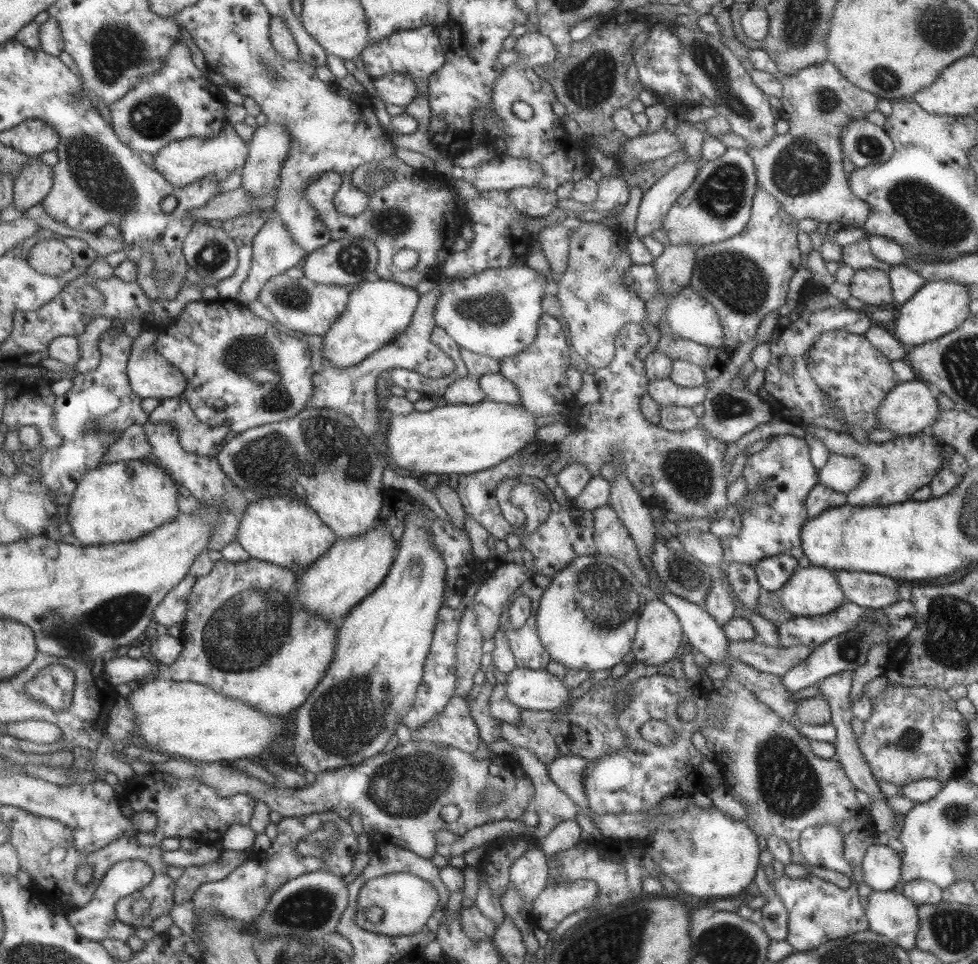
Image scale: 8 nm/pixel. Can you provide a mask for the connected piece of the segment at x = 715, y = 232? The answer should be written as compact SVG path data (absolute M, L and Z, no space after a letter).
M727 148L720 158L705 161L694 182L669 208L664 219L663 228L669 244L698 244L701 247L740 234L750 220L756 182L754 161L746 149Z

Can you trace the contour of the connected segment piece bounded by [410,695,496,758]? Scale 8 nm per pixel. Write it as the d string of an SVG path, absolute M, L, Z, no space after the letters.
M454 695L444 711L411 732L410 740L456 747L476 758L496 758L488 743L480 738L478 725L472 718L467 700L462 696Z

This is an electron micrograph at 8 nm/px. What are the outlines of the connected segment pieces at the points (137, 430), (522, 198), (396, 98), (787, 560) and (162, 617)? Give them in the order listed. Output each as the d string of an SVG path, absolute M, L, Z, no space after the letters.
M130 425L120 439L114 442L102 457L103 464L124 460L146 460L152 451L146 434L140 426Z
M536 186L514 188L508 191L508 198L516 206L516 210L530 217L548 216L560 199L556 192L546 192Z
M396 72L386 73L373 79L374 88L385 104L406 107L417 98L416 83L410 75Z
M788 552L764 557L762 560L756 561L754 565L758 583L764 592L779 592L793 576L797 567L798 559Z
M186 576L162 598L153 612L158 624L163 624L168 628L184 622L188 610L188 596L197 580L192 576Z

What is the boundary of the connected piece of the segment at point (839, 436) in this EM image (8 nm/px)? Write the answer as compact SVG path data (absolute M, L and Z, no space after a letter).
M820 426L818 429L809 430L815 430L815 434L831 453L858 458L864 464L866 475L860 479L858 486L845 493L848 504L852 506L890 506L912 500L914 492L930 484L930 480L942 468L940 453L943 452L943 444L927 431L916 435L900 435L895 440L888 440L882 444L860 444L852 436Z

